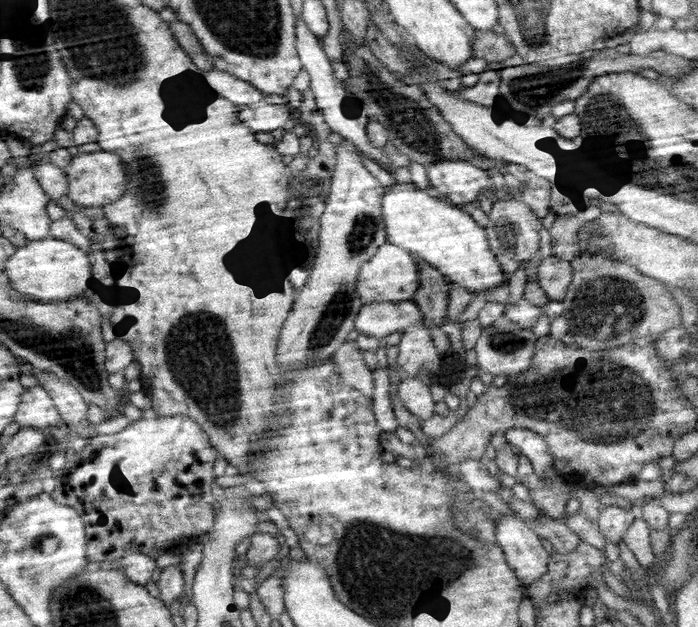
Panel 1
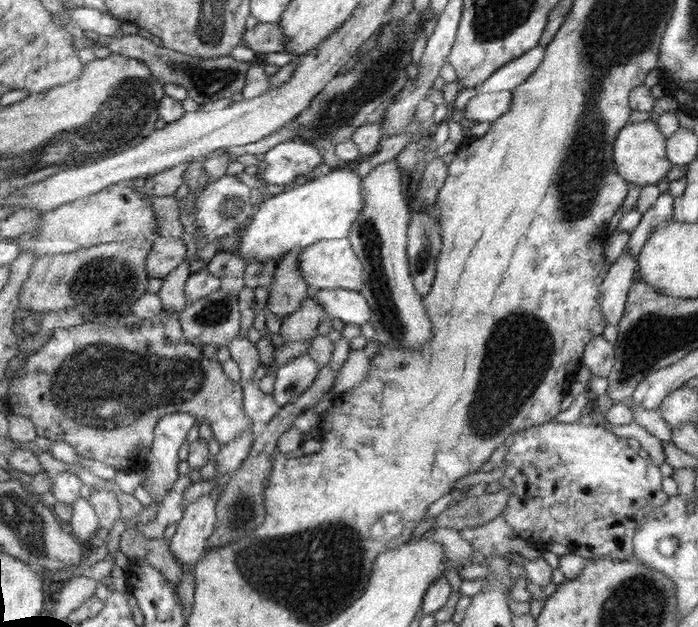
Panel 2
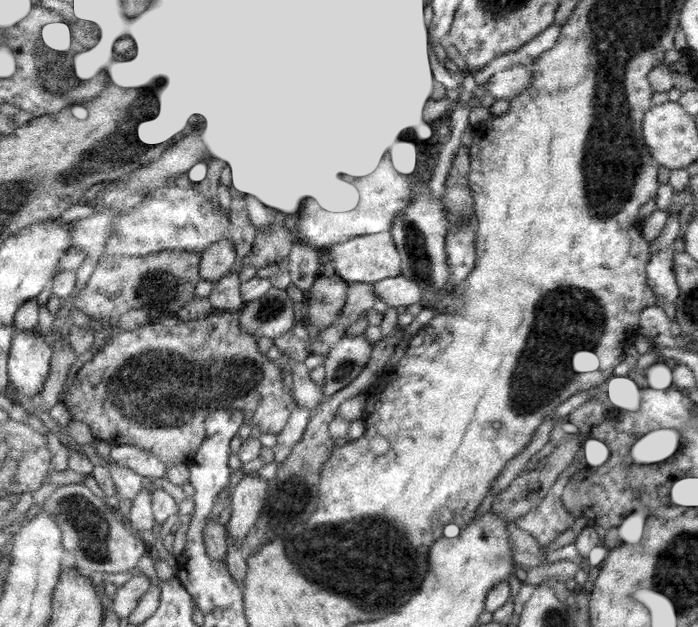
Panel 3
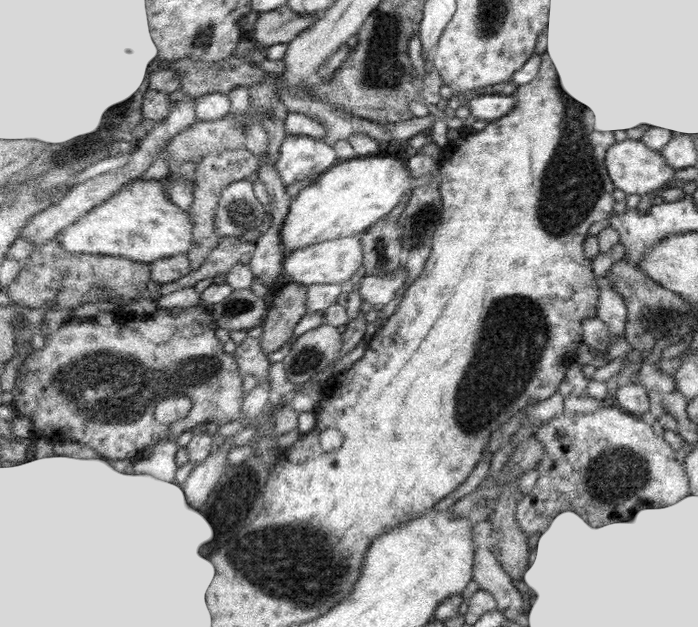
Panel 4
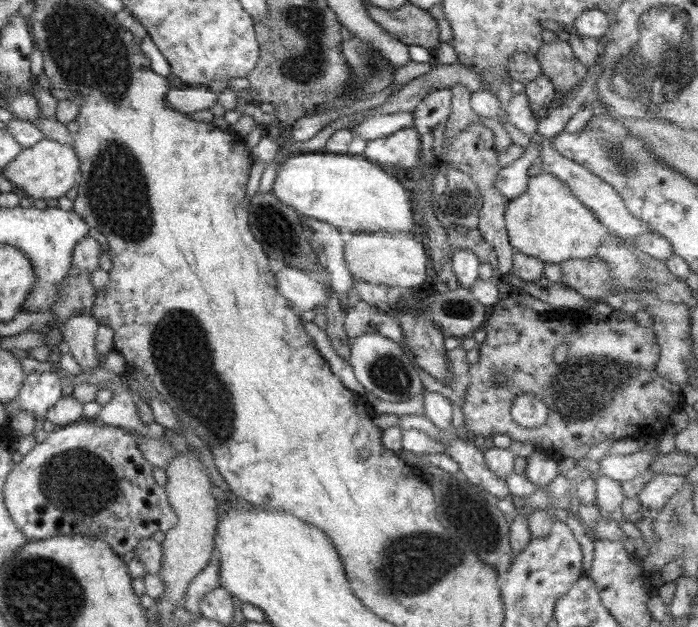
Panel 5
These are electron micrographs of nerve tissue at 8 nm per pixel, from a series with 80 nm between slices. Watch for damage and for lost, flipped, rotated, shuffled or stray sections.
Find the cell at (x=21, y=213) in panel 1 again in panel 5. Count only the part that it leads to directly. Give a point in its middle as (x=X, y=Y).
(x=47, y=236)

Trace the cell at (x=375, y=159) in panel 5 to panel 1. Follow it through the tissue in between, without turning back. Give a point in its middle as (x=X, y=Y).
(x=461, y=182)

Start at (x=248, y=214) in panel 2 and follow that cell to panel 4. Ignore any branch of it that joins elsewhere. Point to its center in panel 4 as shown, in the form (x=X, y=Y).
(x=241, y=213)

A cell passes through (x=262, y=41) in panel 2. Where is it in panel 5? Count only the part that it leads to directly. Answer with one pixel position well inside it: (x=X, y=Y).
(x=407, y=24)

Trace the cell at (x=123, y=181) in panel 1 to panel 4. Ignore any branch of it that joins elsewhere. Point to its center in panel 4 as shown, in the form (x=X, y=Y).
(x=637, y=170)

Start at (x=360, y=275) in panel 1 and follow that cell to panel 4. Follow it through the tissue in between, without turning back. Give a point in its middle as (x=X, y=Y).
(x=337, y=261)

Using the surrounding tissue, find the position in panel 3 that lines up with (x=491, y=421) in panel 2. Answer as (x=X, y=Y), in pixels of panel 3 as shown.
(x=541, y=387)

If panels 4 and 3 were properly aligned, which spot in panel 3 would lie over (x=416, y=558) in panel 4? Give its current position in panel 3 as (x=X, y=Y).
(x=468, y=555)

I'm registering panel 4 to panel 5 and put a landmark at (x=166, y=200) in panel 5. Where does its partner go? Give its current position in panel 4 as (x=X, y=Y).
(x=523, y=196)

